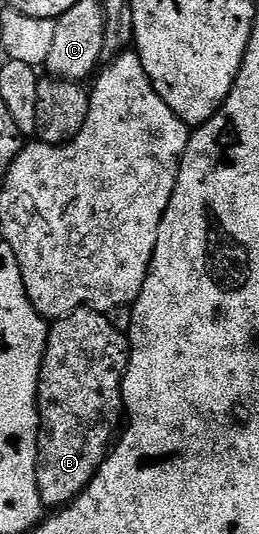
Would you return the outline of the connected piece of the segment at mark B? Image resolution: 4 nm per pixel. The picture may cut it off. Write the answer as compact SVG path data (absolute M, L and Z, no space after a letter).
M76 310L50 325L37 381L37 414L41 418L41 431L37 437L37 483L42 507L60 508L75 501L104 464L123 422L121 385L128 367L126 335L115 332L102 311Z

